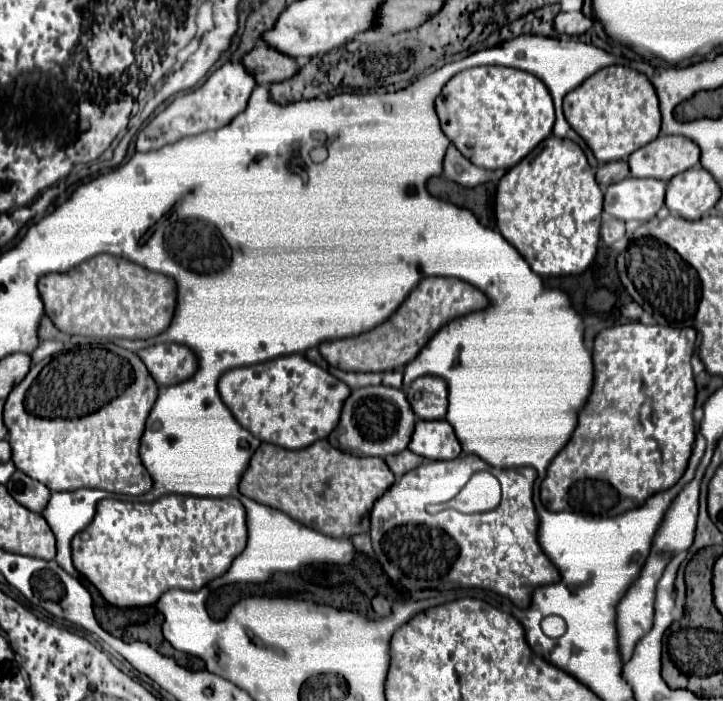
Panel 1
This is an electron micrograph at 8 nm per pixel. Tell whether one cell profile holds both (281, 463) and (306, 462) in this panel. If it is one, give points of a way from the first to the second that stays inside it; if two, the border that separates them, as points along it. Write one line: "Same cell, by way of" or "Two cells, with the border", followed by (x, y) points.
Same cell, by way of (301, 460)

